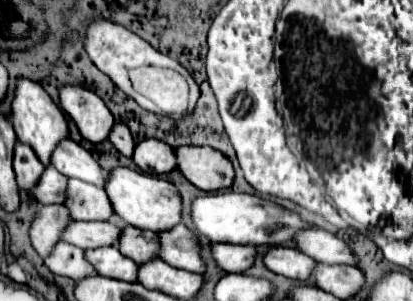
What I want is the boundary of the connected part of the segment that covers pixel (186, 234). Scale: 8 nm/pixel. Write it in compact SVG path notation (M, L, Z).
M177 225L169 231L161 231L157 233L157 237L159 237L159 249L157 249L159 259L163 259L165 263L177 269L185 269L193 273L205 271L197 247L197 237L185 225Z

